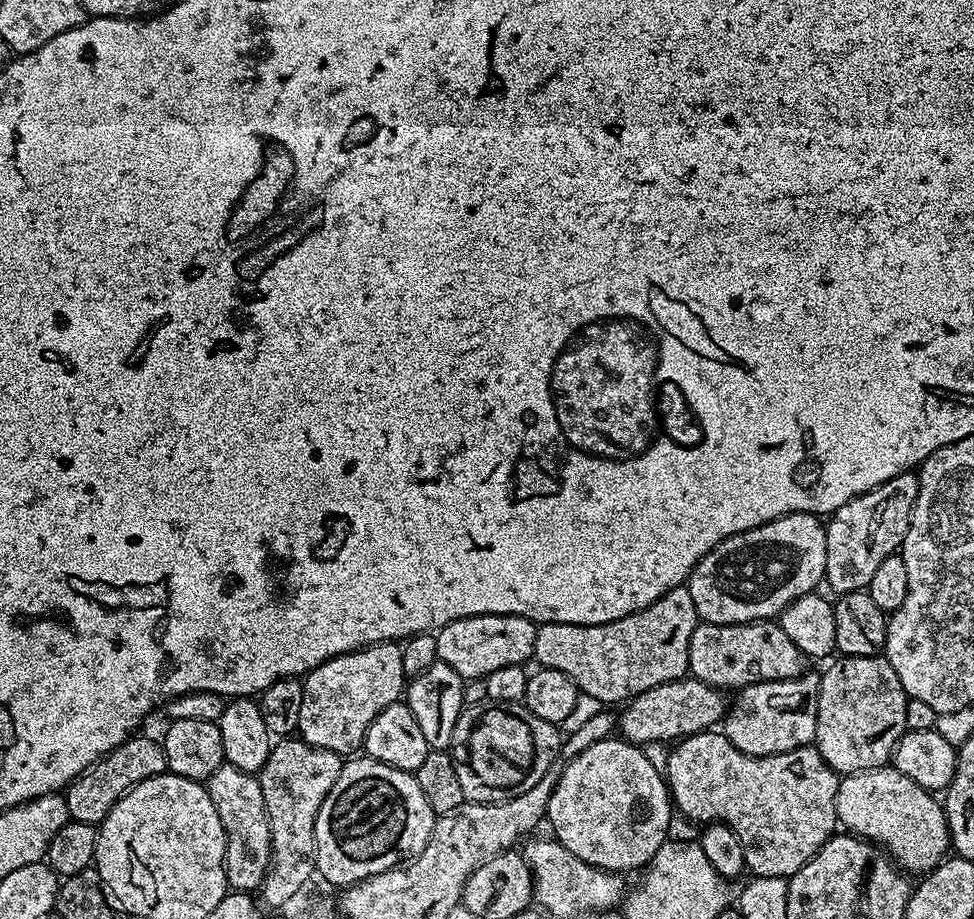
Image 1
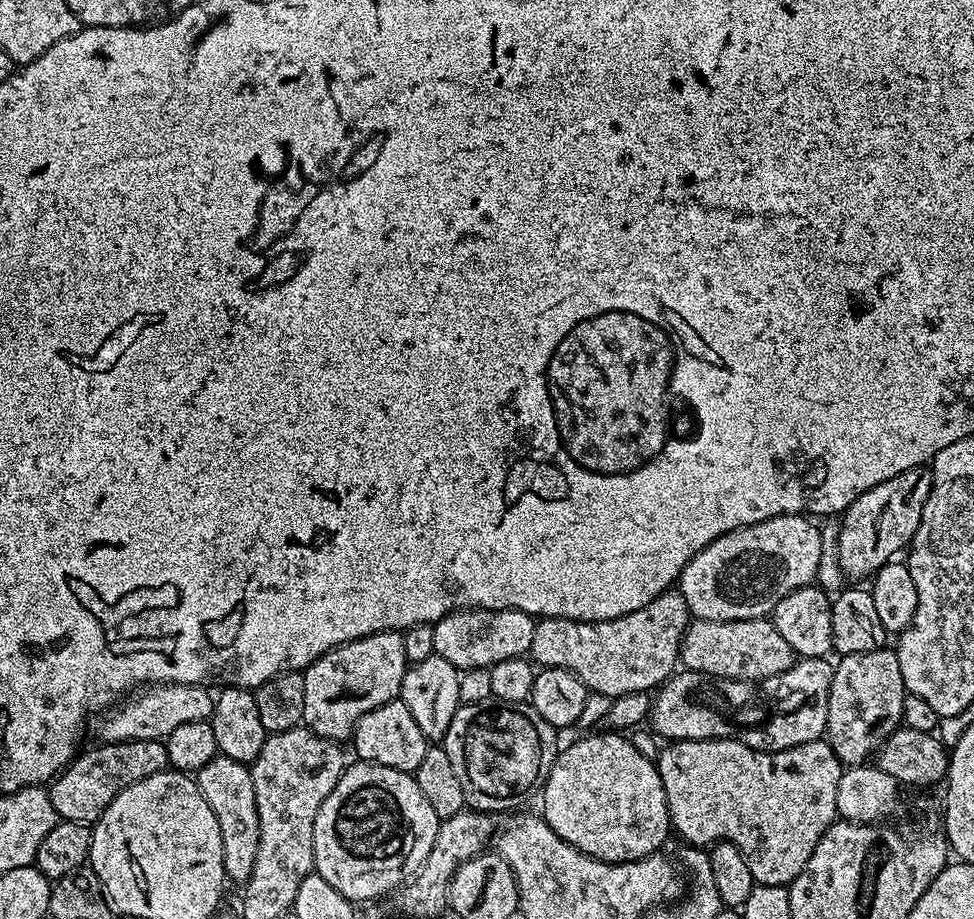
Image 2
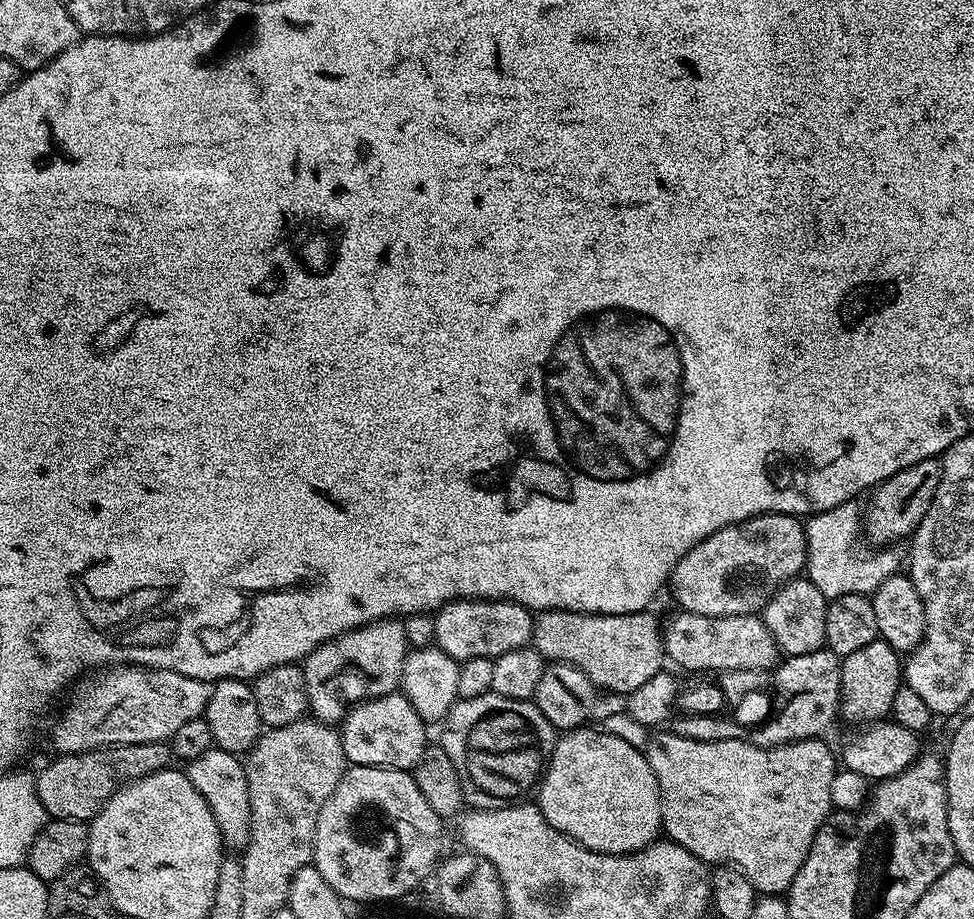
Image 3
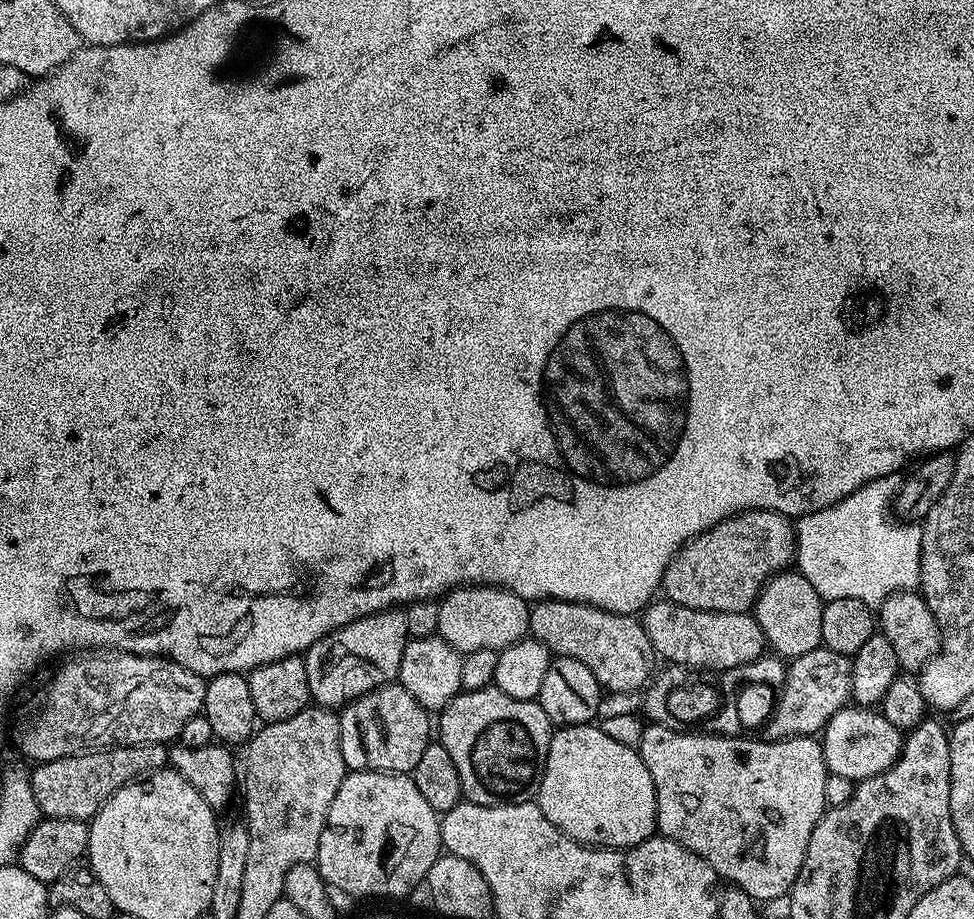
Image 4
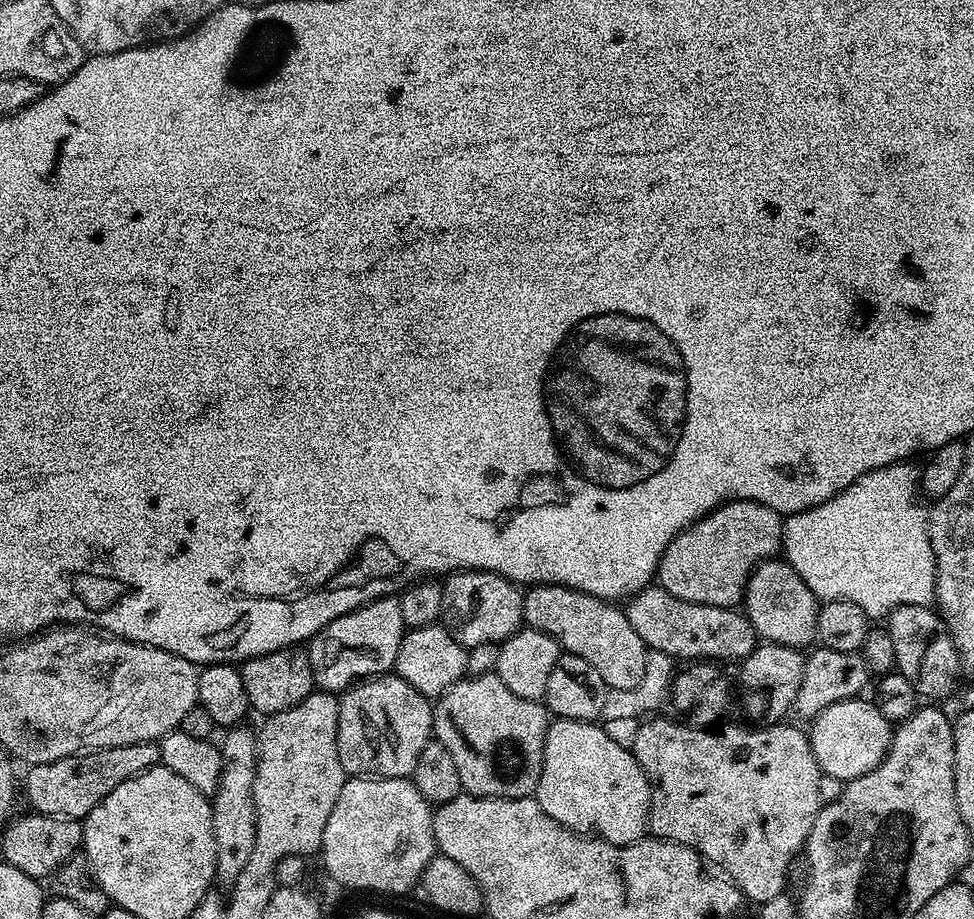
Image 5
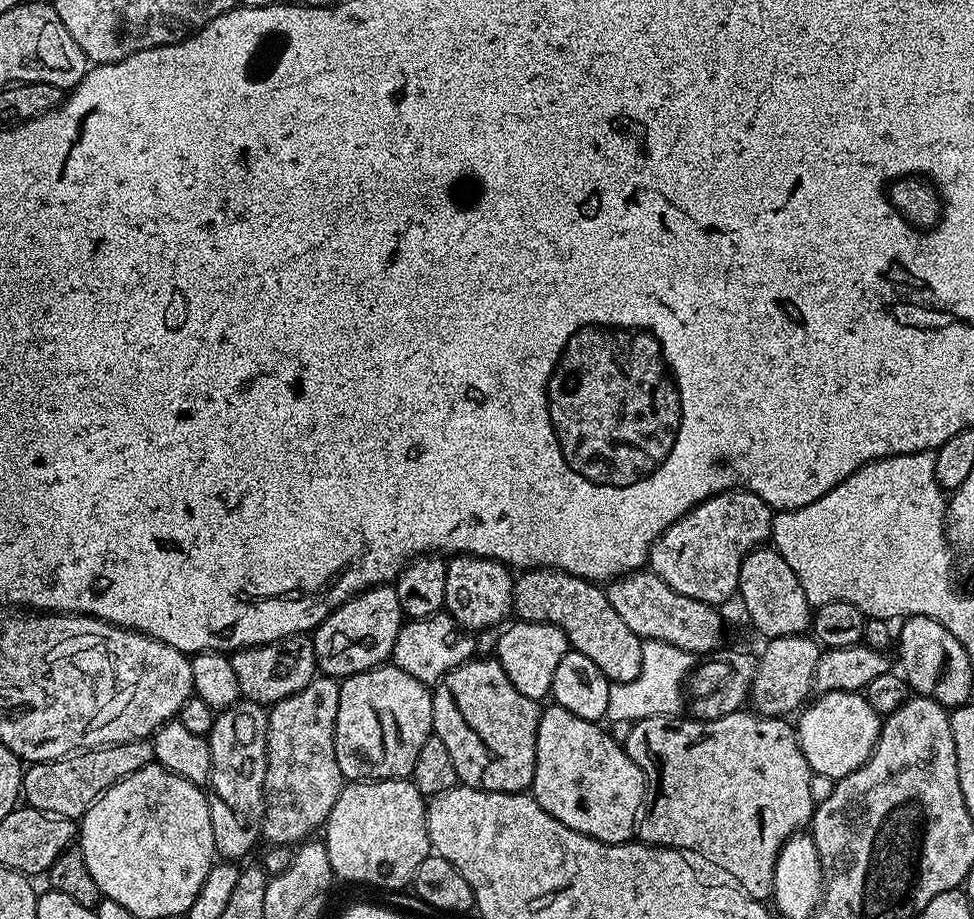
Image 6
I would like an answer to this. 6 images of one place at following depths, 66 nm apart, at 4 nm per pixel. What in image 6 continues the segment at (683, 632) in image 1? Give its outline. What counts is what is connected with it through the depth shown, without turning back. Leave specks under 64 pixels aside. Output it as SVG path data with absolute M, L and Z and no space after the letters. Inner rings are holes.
M529 568L515 577L512 585L512 611L522 620L558 626L562 634L566 634L571 651L586 654L586 658L590 658L590 662L594 662L594 666L606 674L609 682L621 684L640 676L644 645L634 630L630 630L630 626L618 618L614 606L610 606L607 591L599 583L554 568Z

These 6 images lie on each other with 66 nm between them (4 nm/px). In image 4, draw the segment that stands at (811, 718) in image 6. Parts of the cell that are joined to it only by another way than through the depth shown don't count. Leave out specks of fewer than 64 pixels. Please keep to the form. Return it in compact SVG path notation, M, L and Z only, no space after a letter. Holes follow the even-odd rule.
M845 706L824 727L822 743L829 773L842 774L842 778L859 782L882 774L900 757L904 736L900 729L886 722L879 710L868 706Z

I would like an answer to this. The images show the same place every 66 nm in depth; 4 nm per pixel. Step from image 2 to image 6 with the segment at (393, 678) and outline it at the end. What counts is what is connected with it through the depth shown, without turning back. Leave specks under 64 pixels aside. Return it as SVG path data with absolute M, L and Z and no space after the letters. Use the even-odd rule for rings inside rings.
M391 583L367 588L338 606L311 633L316 667L325 676L343 678L378 668L391 657L394 638L406 617L398 606L398 594Z

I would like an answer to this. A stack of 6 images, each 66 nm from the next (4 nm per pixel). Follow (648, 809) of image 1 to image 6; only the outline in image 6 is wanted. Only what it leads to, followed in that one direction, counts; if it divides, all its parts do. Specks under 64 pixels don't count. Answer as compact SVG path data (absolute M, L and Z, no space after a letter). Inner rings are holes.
M555 703L545 707L538 722L536 765L530 795L546 814L558 818L562 826L570 826L570 830L578 830L578 834L586 834L598 842L627 844L638 832L638 821L646 803L646 777L625 752L623 743L600 727L597 721L578 718L578 714L570 714L570 710Z

